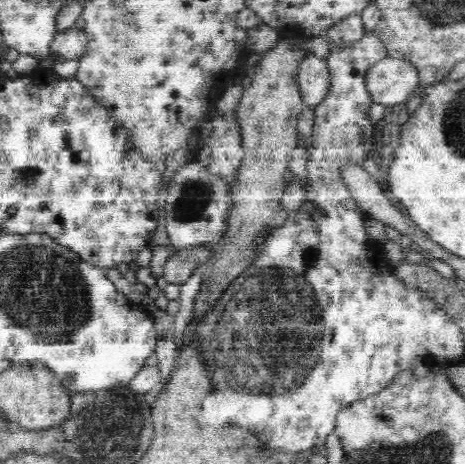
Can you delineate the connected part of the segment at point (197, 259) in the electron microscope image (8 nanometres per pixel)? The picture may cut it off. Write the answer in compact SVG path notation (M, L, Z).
M211 245L175 250L165 262L162 276L167 283L185 284L193 275L193 271L202 267L209 252L211 252Z

